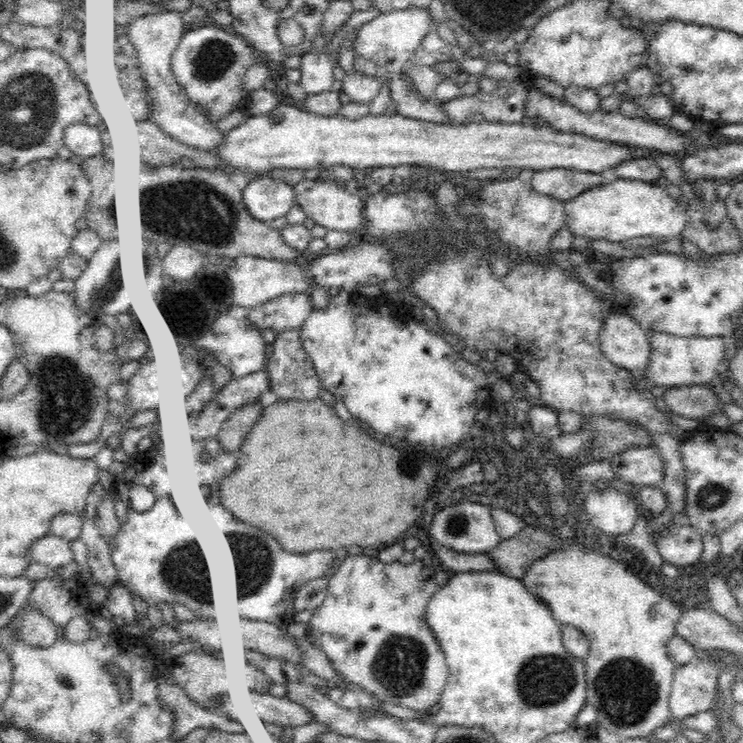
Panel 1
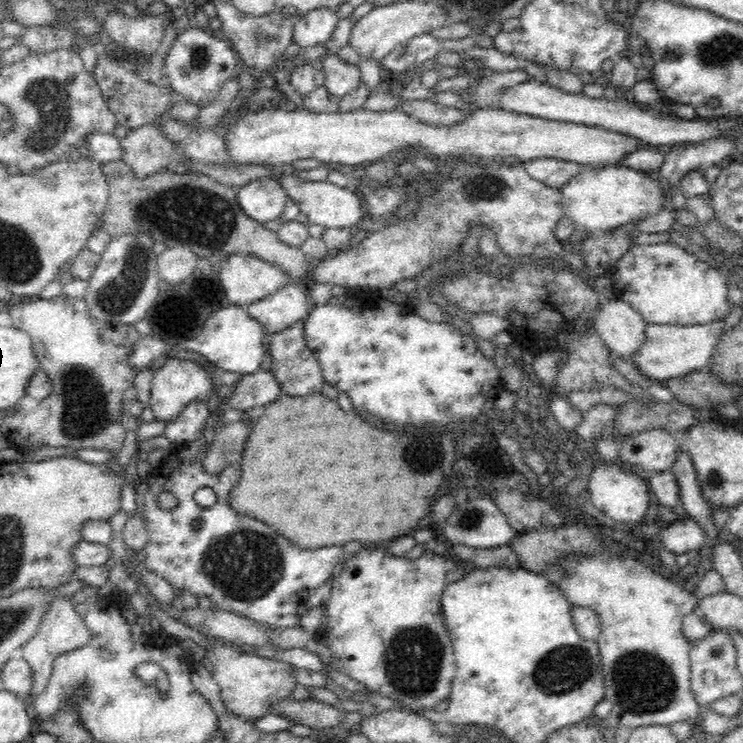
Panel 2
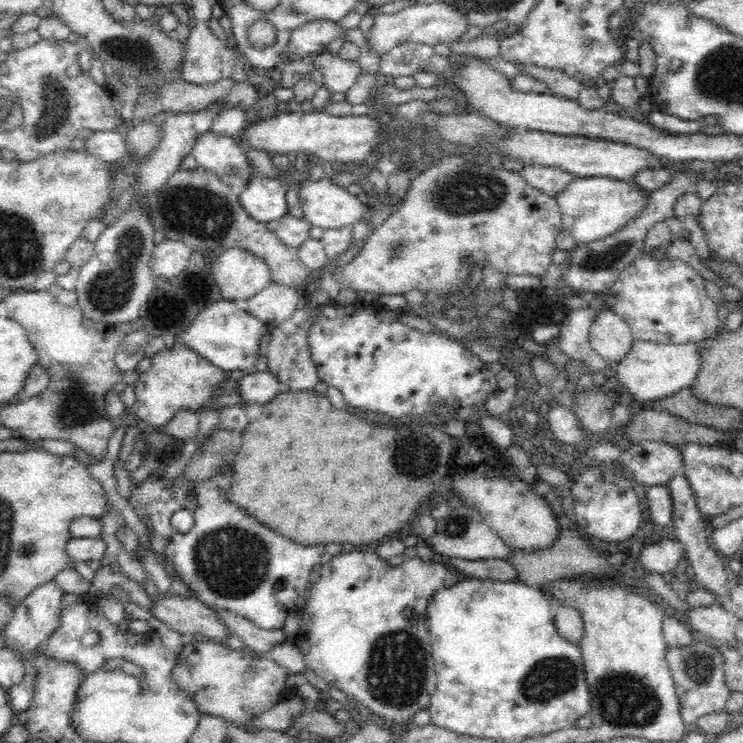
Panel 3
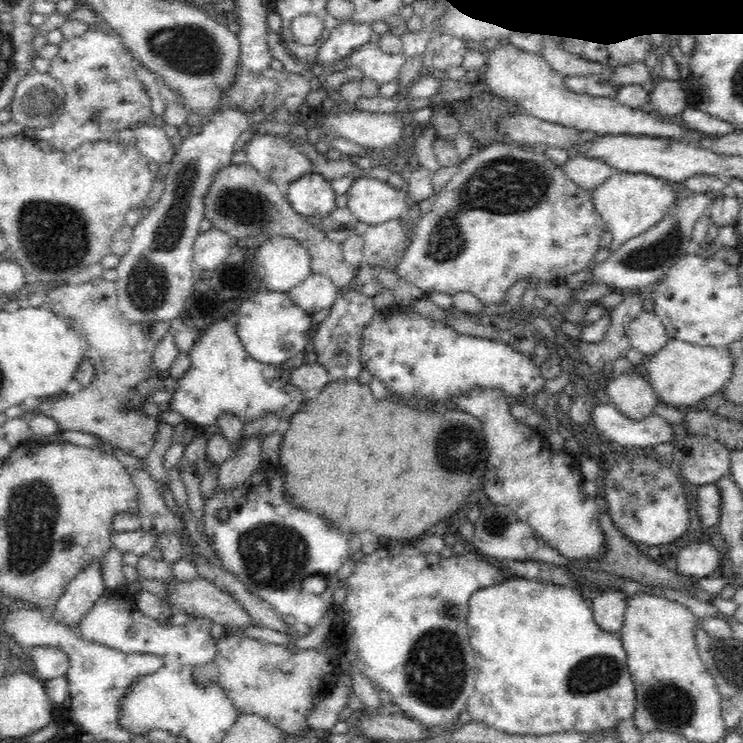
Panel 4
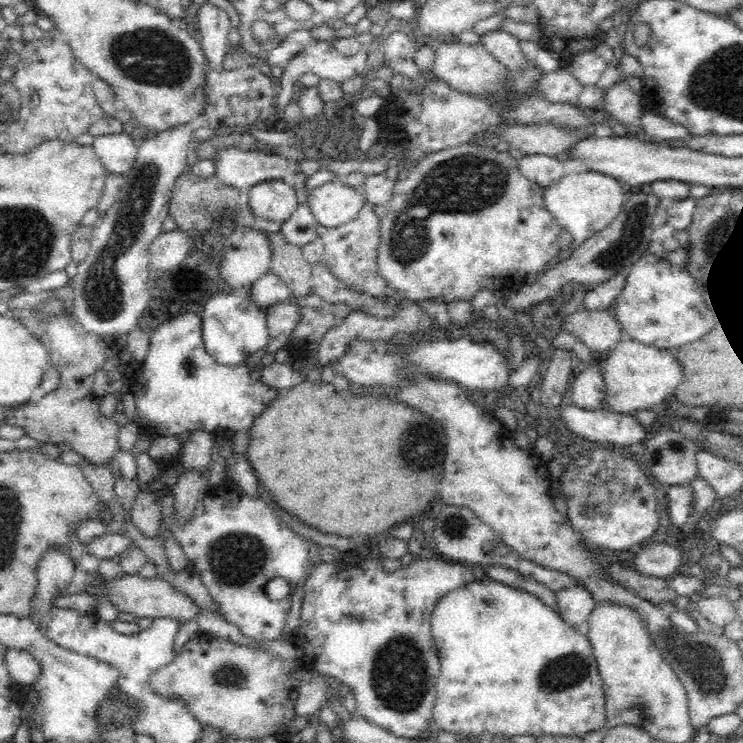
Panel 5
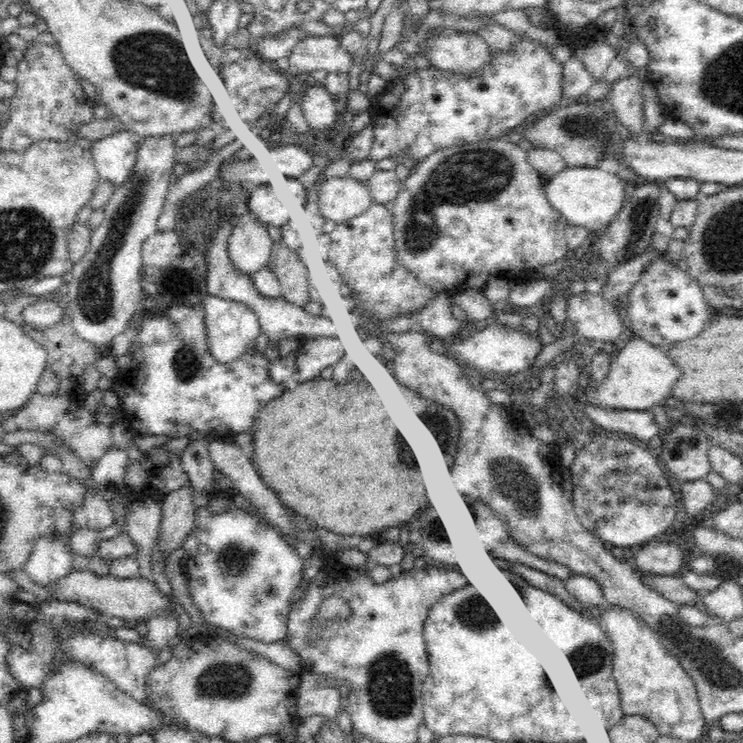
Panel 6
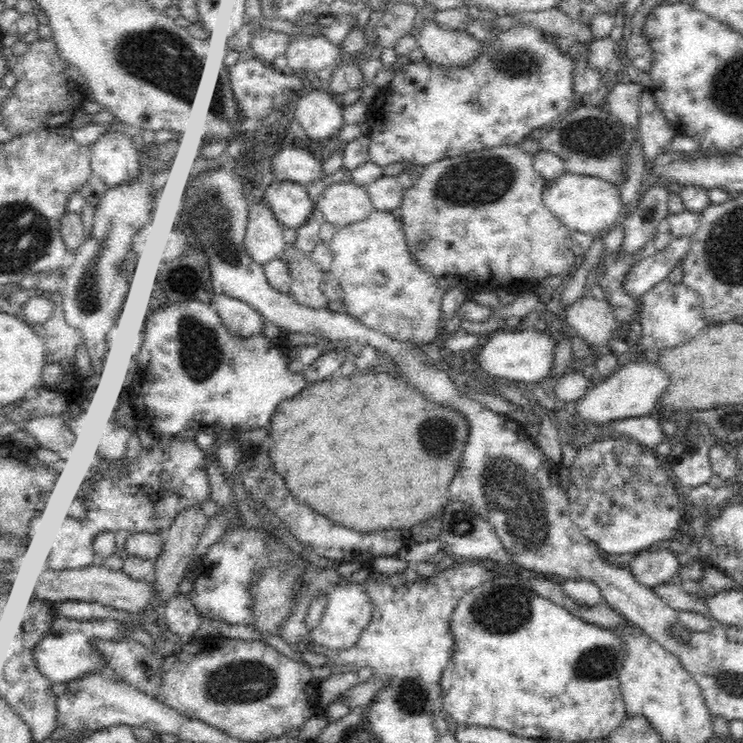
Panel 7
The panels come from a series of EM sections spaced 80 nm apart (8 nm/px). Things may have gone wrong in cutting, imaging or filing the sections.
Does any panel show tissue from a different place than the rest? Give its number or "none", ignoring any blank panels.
none

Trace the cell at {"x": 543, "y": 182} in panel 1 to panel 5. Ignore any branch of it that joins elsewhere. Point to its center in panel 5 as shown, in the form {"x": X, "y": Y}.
{"x": 542, "y": 170}

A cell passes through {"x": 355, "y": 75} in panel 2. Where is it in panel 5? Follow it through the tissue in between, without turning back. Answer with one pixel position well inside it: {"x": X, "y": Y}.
{"x": 323, "y": 59}

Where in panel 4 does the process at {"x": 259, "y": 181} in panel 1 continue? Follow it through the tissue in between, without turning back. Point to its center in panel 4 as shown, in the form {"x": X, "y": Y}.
{"x": 312, "y": 195}

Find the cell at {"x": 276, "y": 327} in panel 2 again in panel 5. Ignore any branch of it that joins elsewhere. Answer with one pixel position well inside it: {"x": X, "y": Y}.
{"x": 270, "y": 291}

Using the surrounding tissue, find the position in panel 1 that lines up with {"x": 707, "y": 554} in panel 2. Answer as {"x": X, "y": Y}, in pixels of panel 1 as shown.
{"x": 699, "y": 569}

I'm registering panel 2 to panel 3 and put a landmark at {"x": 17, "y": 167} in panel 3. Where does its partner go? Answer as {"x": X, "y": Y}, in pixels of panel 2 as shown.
{"x": 19, "y": 176}

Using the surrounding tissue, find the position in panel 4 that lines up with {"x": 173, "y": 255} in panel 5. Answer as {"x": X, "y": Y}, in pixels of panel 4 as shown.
{"x": 215, "y": 250}

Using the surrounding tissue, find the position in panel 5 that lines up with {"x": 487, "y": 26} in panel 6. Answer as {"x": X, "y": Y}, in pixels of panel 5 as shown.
{"x": 482, "y": 29}

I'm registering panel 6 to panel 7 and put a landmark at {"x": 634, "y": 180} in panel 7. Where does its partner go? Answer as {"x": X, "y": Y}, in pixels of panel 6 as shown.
{"x": 630, "y": 172}

